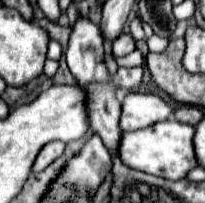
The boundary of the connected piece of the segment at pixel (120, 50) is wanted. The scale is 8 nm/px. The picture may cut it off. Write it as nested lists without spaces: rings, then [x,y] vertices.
[[[123,33],[123,35],[119,35],[119,37],[113,41],[113,55],[115,55],[115,57],[123,57],[123,55],[127,55],[127,53],[131,53],[131,51],[135,51],[135,39],[133,39],[131,35]]]

